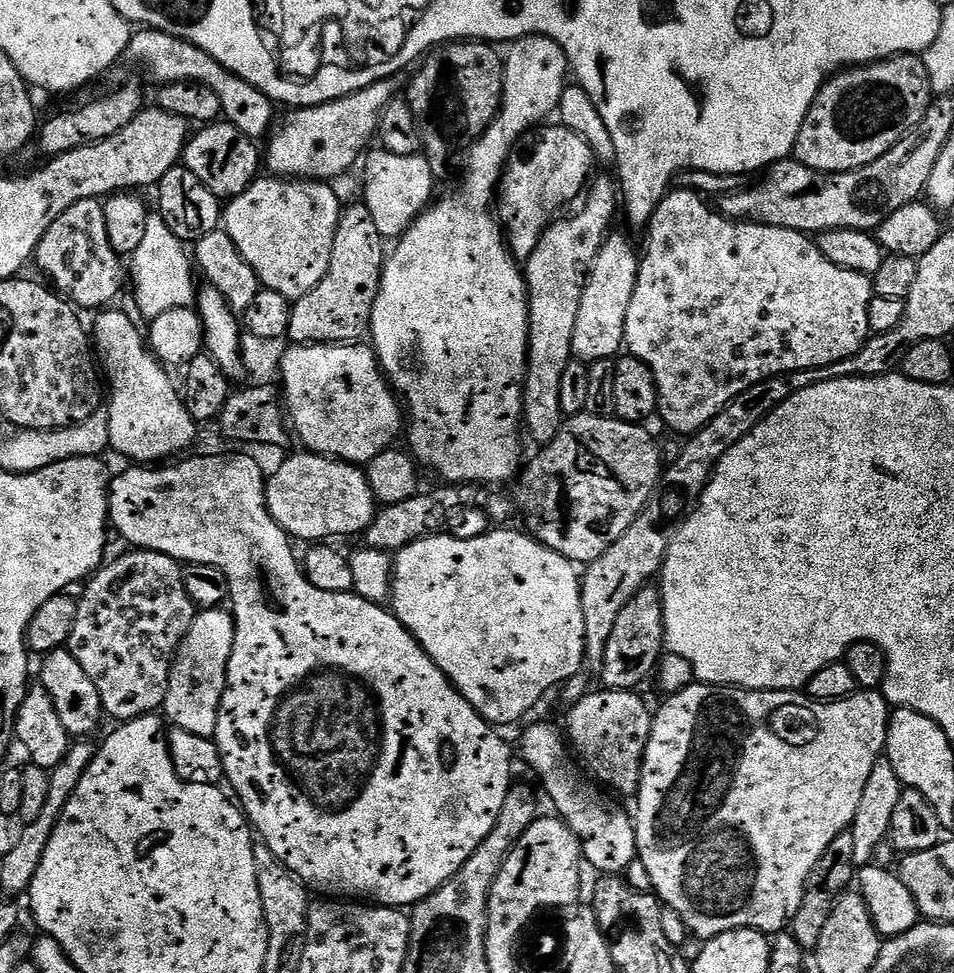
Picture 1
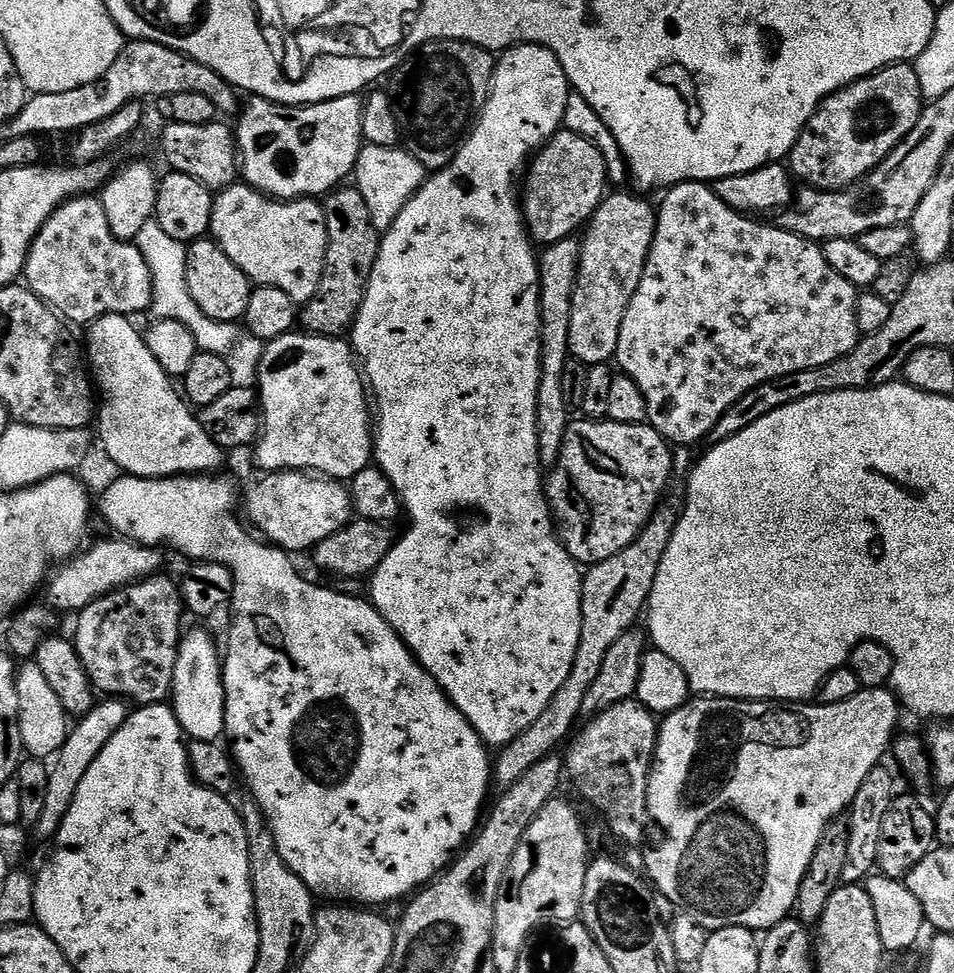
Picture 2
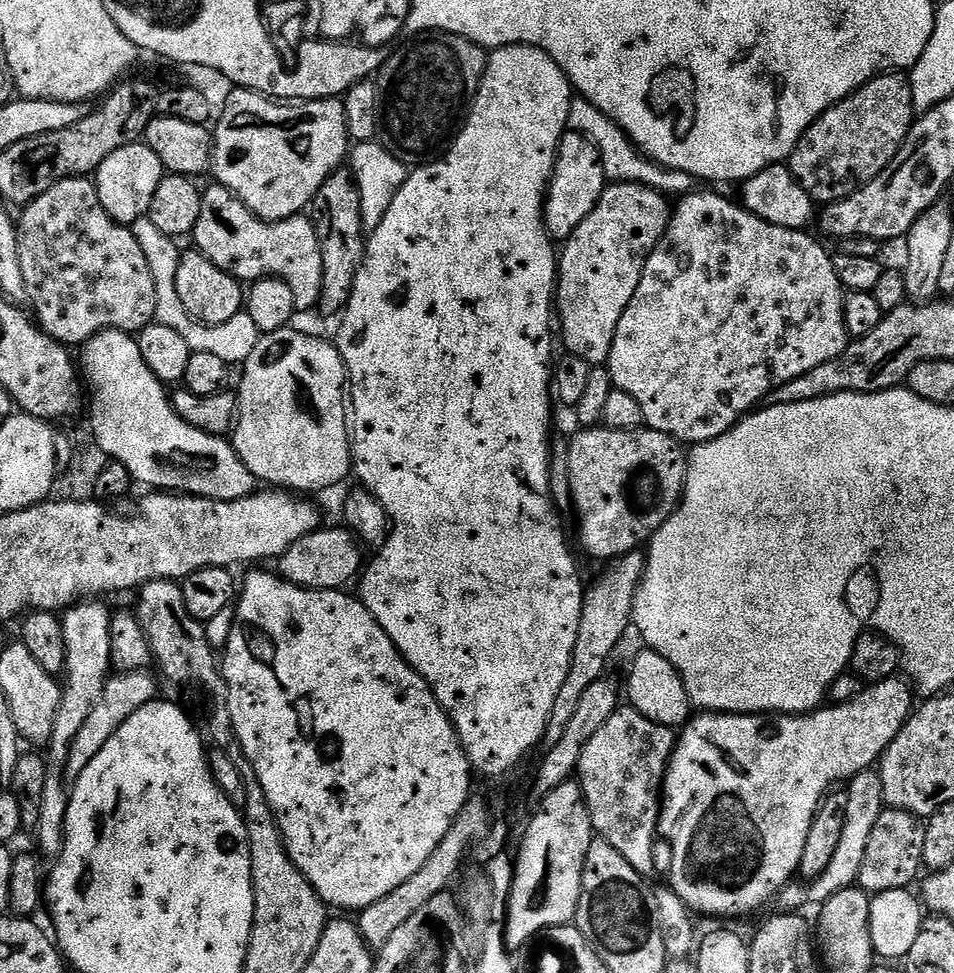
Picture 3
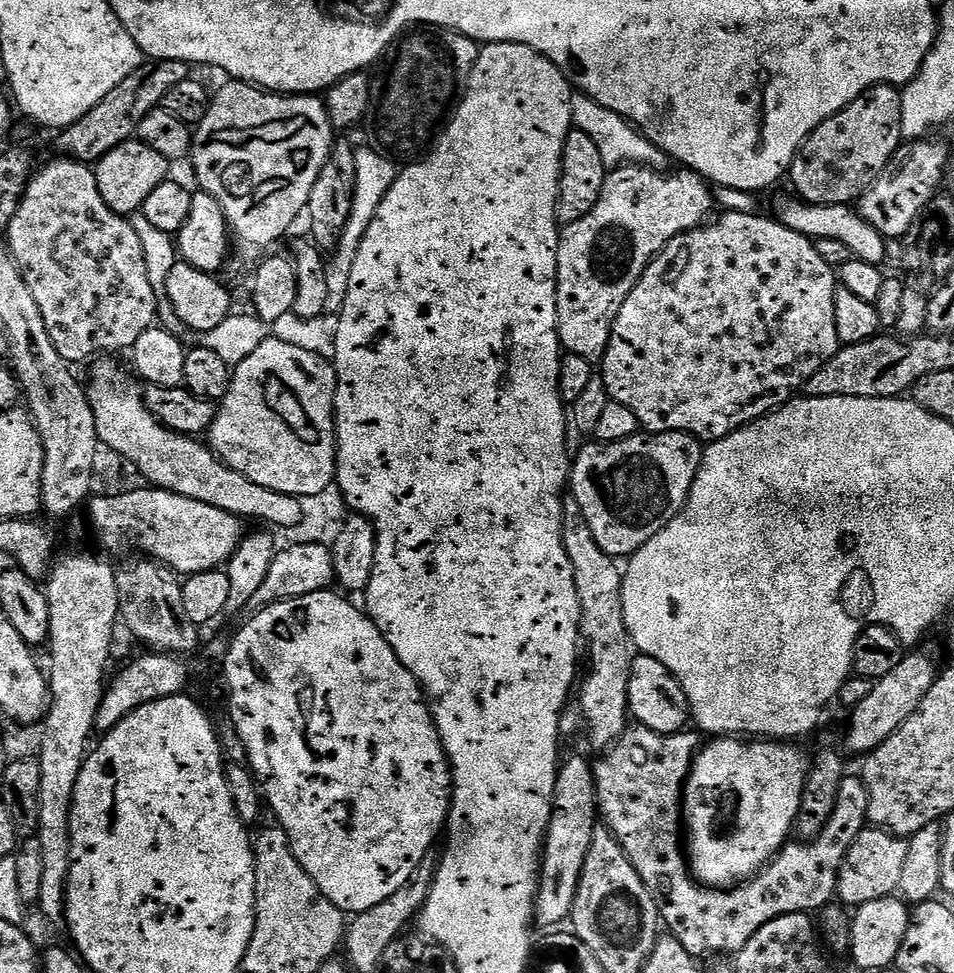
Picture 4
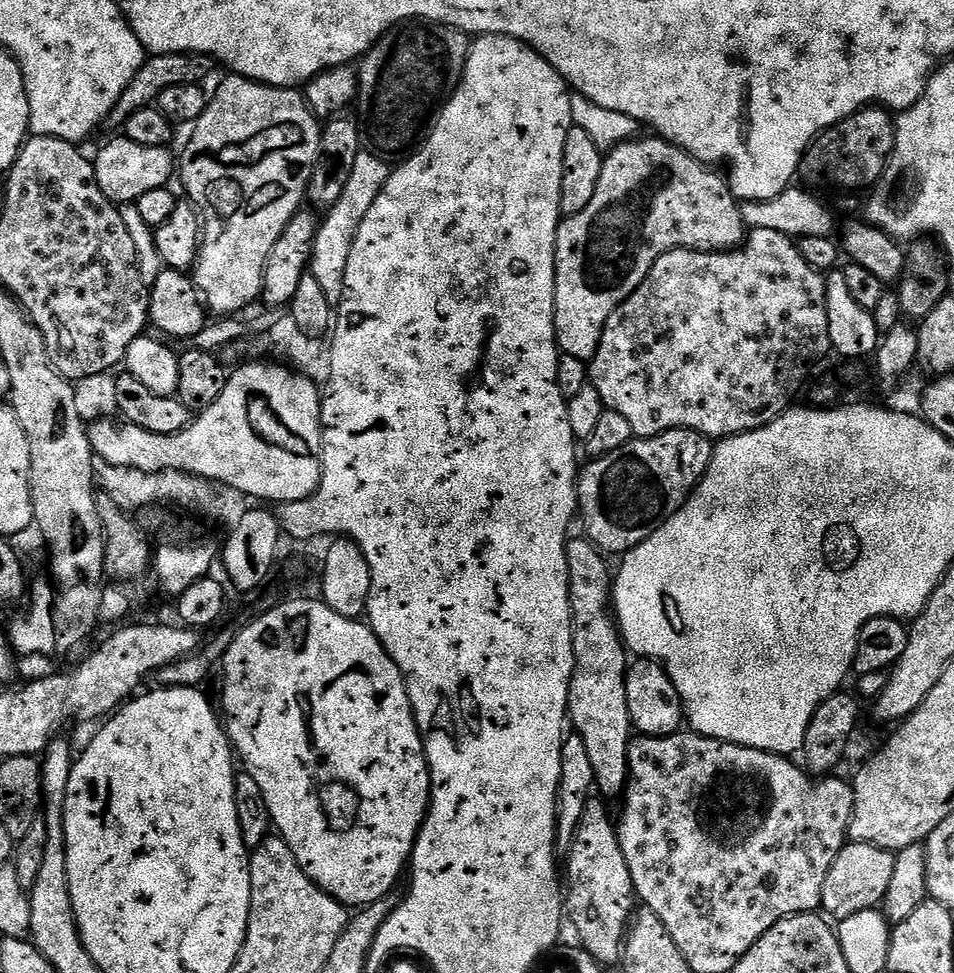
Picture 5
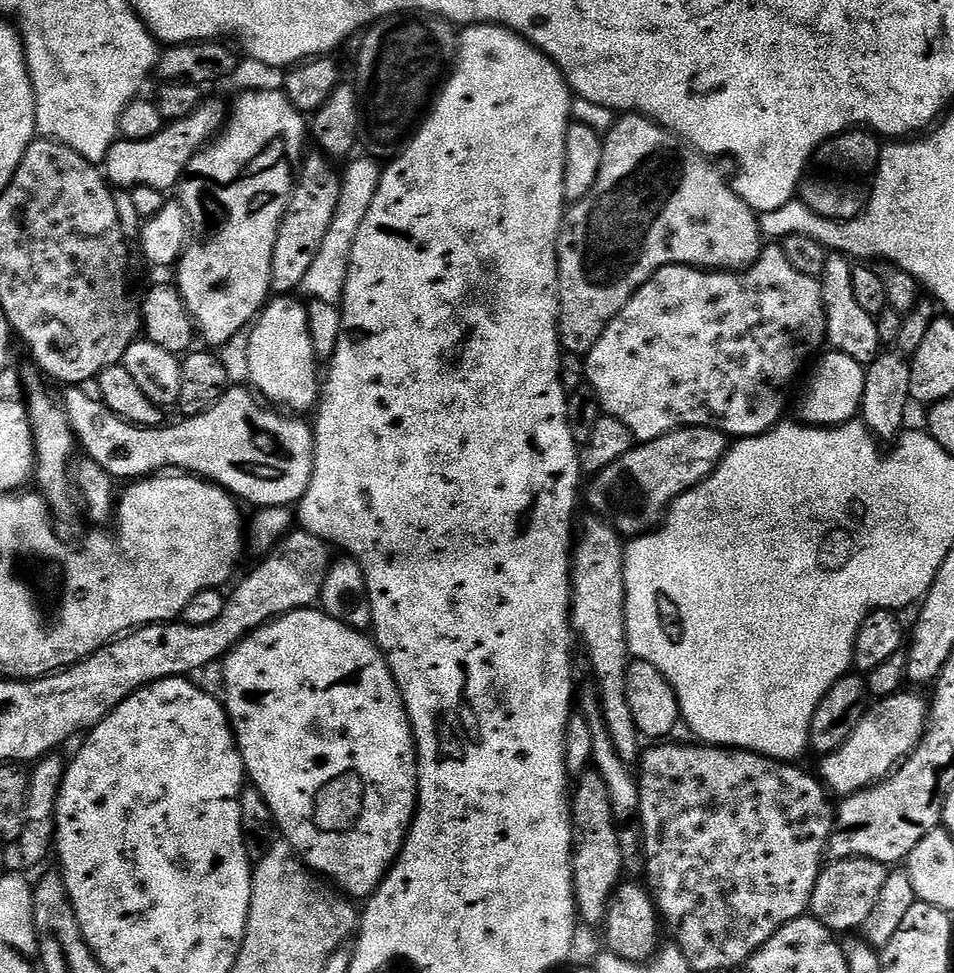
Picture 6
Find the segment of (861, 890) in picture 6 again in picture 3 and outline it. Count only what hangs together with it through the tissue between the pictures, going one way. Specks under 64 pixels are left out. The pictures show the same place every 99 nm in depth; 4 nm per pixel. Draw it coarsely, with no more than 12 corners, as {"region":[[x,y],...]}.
{"region":[[888,808],[878,818],[859,887],[911,889],[924,868],[925,821]]}

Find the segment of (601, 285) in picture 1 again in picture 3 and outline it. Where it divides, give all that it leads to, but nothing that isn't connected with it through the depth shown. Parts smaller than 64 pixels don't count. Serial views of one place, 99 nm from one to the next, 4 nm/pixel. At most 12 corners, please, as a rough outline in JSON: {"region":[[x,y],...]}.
{"region":[[609,183],[563,241],[563,351],[607,365],[669,197]]}

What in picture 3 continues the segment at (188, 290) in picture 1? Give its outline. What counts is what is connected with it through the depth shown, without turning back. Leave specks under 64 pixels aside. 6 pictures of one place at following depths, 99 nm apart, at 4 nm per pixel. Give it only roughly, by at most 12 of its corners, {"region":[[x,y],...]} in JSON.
{"region":[[147,218],[131,225],[154,274],[155,323],[193,353],[243,365],[262,335],[247,310],[199,324],[178,298],[181,245]]}

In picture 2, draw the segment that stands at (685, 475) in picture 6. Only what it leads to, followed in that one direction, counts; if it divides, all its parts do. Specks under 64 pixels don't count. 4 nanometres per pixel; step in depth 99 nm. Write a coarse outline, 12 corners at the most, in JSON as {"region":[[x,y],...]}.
{"region":[[573,419],[546,495],[581,566],[648,525],[672,476],[651,424]]}

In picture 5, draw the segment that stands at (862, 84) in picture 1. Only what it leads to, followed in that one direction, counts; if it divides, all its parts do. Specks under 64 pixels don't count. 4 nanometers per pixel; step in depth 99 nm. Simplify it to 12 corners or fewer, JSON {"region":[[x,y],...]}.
{"region":[[860,108],[800,159],[809,189],[858,190],[889,167],[894,116]]}

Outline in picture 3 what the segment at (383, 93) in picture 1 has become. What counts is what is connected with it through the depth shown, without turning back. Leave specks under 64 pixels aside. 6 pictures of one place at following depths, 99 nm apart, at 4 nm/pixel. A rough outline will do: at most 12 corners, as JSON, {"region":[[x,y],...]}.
{"region":[[233,87],[215,183],[263,220],[301,215],[345,163],[343,99]]}

